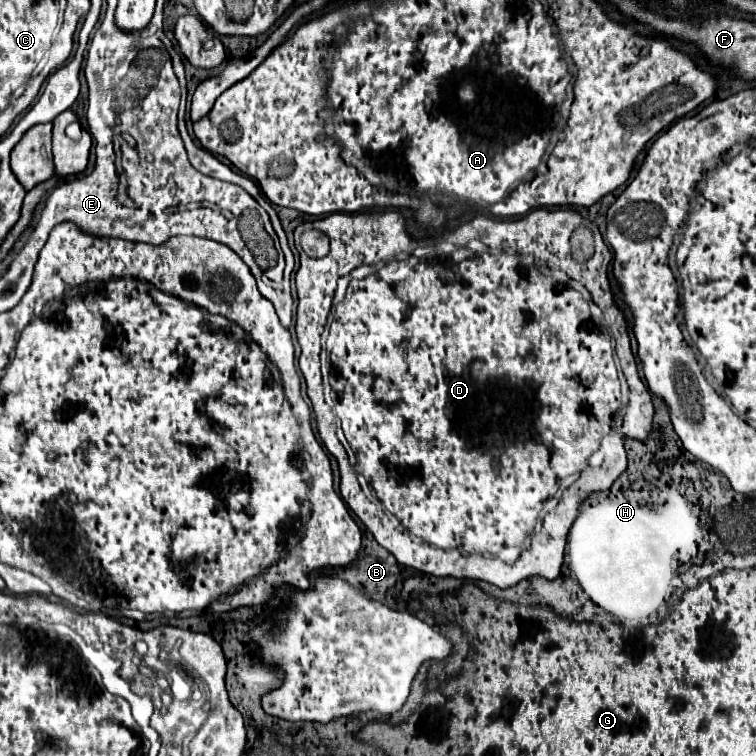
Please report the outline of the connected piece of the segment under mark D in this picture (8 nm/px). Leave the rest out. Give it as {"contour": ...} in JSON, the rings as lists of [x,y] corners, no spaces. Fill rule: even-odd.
{"contour":[[[534,209],[534,211],[530,211],[530,213],[528,213],[528,215],[524,215],[524,217],[520,217],[520,219],[512,219],[512,221],[504,221],[504,219],[492,219],[492,217],[486,217],[486,215],[478,215],[478,217],[474,217],[474,219],[472,219],[472,221],[468,221],[468,223],[462,223],[462,225],[458,225],[458,227],[456,227],[456,231],[450,231],[450,233],[444,233],[444,235],[440,235],[440,239],[444,239],[444,241],[450,241],[450,243],[454,243],[454,245],[458,245],[458,249],[456,249],[456,251],[452,251],[452,253],[438,253],[438,251],[436,251],[436,249],[434,249],[434,251],[430,251],[430,255],[428,255],[428,257],[416,257],[416,255],[412,255],[412,252],[413,252],[413,251],[414,251],[414,250],[415,250],[415,248],[416,248],[416,247],[417,247],[417,246],[418,246],[418,241],[417,241],[417,240],[415,240],[415,239],[412,239],[412,237],[410,237],[410,235],[408,235],[408,233],[406,233],[406,221],[404,221],[404,217],[402,217],[402,215],[400,215],[400,213],[396,213],[396,211],[386,211],[386,213],[334,213],[334,215],[328,215],[328,217],[324,217],[324,219],[318,219],[318,221],[312,221],[312,223],[302,223],[302,225],[300,225],[300,227],[296,227],[296,231],[294,231],[294,239],[296,239],[296,247],[298,247],[298,251],[300,251],[300,269],[298,269],[298,273],[296,273],[296,289],[298,289],[298,315],[296,315],[296,339],[298,339],[298,343],[300,343],[300,347],[302,347],[302,355],[300,355],[300,363],[298,363],[298,365],[300,365],[300,371],[302,371],[302,375],[304,375],[304,379],[306,379],[306,393],[308,393],[308,397],[310,397],[310,401],[312,401],[312,409],[314,409],[314,415],[316,415],[316,421],[318,421],[318,433],[320,433],[320,437],[322,437],[322,441],[324,441],[324,445],[326,445],[326,449],[328,449],[328,451],[330,451],[330,453],[332,453],[332,455],[334,455],[334,457],[336,457],[336,459],[338,459],[338,465],[340,465],[340,475],[342,475],[342,483],[340,483],[340,493],[342,493],[342,499],[344,499],[344,501],[346,501],[346,503],[348,503],[348,505],[350,505],[350,509],[352,509],[352,511],[354,511],[354,513],[356,513],[356,517],[358,517],[358,519],[360,519],[360,521],[362,521],[362,523],[364,523],[364,525],[366,525],[366,527],[368,527],[368,529],[370,529],[370,533],[372,533],[372,535],[374,535],[374,539],[376,539],[376,541],[378,541],[378,543],[380,543],[380,545],[382,545],[382,547],[384,547],[384,549],[388,549],[388,551],[390,551],[390,553],[392,553],[392,555],[394,555],[394,557],[396,557],[396,559],[398,559],[398,563],[402,563],[402,565],[406,565],[406,567],[414,567],[414,569],[418,569],[418,571],[422,571],[422,573],[430,573],[430,575],[436,575],[436,577],[456,577],[456,579],[463,579],[463,580],[465,580],[465,579],[466,579],[466,580],[469,580],[469,581],[476,581],[476,580],[481,580],[481,581],[488,581],[488,583],[492,583],[492,585],[496,585],[496,587],[500,587],[500,589],[506,589],[506,587],[512,587],[512,585],[516,585],[516,583],[518,583],[518,581],[522,581],[522,579],[526,579],[526,577],[530,577],[530,575],[542,575],[542,577],[546,577],[546,579],[556,579],[556,577],[558,577],[558,575],[560,575],[560,567],[562,567],[562,559],[564,559],[564,547],[566,547],[566,535],[568,535],[568,531],[570,531],[570,527],[572,527],[572,523],[574,523],[574,521],[576,521],[576,517],[578,517],[578,509],[580,509],[580,505],[582,505],[582,503],[584,503],[584,501],[586,501],[586,499],[588,499],[588,497],[590,497],[590,495],[592,495],[592,493],[596,493],[596,491],[606,491],[606,489],[610,489],[610,487],[612,487],[612,483],[614,483],[614,481],[616,481],[616,479],[618,479],[618,477],[620,477],[620,475],[622,475],[622,473],[624,473],[624,471],[626,471],[626,449],[624,449],[624,441],[626,441],[626,439],[638,439],[638,441],[646,441],[646,439],[648,439],[648,435],[650,435],[650,431],[652,431],[652,419],[654,419],[654,405],[652,405],[652,393],[650,393],[650,391],[648,391],[648,387],[646,387],[646,385],[644,385],[644,383],[642,383],[642,379],[640,379],[640,375],[638,375],[638,365],[636,365],[636,359],[634,359],[634,355],[632,355],[632,349],[630,349],[630,337],[628,337],[628,323],[626,323],[626,317],[624,317],[624,313],[622,313],[622,309],[620,309],[620,307],[618,307],[618,305],[616,305],[616,303],[614,303],[614,301],[612,301],[612,297],[614,297],[614,295],[612,295],[612,289],[610,289],[610,285],[608,285],[608,265],[610,265],[610,261],[612,261],[612,253],[610,253],[610,249],[608,249],[608,245],[606,245],[606,243],[604,243],[604,241],[602,241],[602,235],[600,235],[600,233],[598,233],[598,229],[596,229],[596,227],[594,227],[594,225],[590,225],[590,227],[592,227],[592,231],[594,231],[594,239],[596,239],[596,253],[594,253],[594,255],[592,255],[592,257],[590,257],[590,259],[588,259],[588,261],[578,261],[578,260],[576,260],[576,259],[574,259],[574,257],[573,257],[573,255],[572,255],[572,249],[571,249],[571,254],[570,254],[570,251],[568,251],[568,245],[570,245],[570,235],[572,235],[572,231],[574,231],[574,229],[576,229],[576,227],[578,227],[578,225],[584,225],[584,223],[586,223],[586,219],[582,219],[582,217],[580,217],[580,213],[578,213],[578,211],[572,211],[572,209],[554,209],[554,211],[550,211],[550,209]],[[304,229],[320,229],[320,231],[322,231],[322,233],[326,233],[326,235],[328,235],[328,239],[330,239],[330,253],[328,253],[328,255],[326,255],[326,257],[322,257],[322,259],[310,259],[310,257],[308,257],[308,255],[306,255],[306,253],[304,253],[304,251],[302,251],[302,249],[300,249],[300,233],[302,233],[302,231],[304,231]],[[470,239],[480,239],[480,241],[484,241],[484,243],[486,243],[486,247],[490,247],[490,249],[498,249],[498,251],[500,251],[500,253],[490,253],[490,251],[484,251],[484,253],[480,253],[480,255],[476,255],[476,253],[472,253],[472,251],[470,251],[470,249],[468,249],[468,247],[462,247],[462,245],[466,245],[466,243],[468,243],[468,241],[470,241]],[[504,249],[516,249],[516,251],[520,251],[520,253],[534,253],[534,255],[536,255],[536,259],[538,259],[538,267],[544,267],[544,265],[546,265],[546,267],[550,267],[550,269],[566,269],[566,270],[563,270],[563,271],[565,271],[565,272],[566,272],[566,273],[567,273],[567,274],[568,274],[568,275],[569,275],[569,277],[576,277],[576,279],[578,279],[578,281],[580,281],[580,283],[582,283],[582,285],[584,285],[584,287],[586,287],[586,289],[588,289],[588,291],[590,291],[590,293],[592,293],[592,301],[594,301],[594,303],[596,303],[596,305],[598,305],[598,307],[600,307],[600,309],[602,309],[602,311],[604,311],[604,317],[606,317],[606,321],[608,321],[608,327],[610,327],[610,329],[612,329],[612,335],[614,335],[614,341],[616,341],[616,355],[618,355],[618,359],[620,359],[620,363],[622,363],[622,369],[624,369],[624,374],[623,374],[623,371],[622,371],[622,369],[621,369],[621,366],[620,366],[620,364],[619,364],[619,361],[616,361],[616,362],[617,362],[617,369],[618,369],[618,371],[616,371],[616,365],[614,365],[614,355],[612,355],[612,343],[610,343],[610,335],[608,335],[608,333],[606,333],[606,329],[602,329],[602,327],[598,327],[598,325],[596,325],[596,323],[594,323],[594,321],[592,321],[592,315],[590,315],[590,305],[588,305],[588,301],[586,301],[586,299],[584,299],[584,297],[582,297],[582,295],[580,295],[580,293],[578,293],[578,291],[576,291],[576,289],[572,289],[572,287],[562,287],[562,285],[560,285],[560,283],[558,283],[558,281],[554,281],[554,279],[552,279],[552,277],[548,277],[548,275],[542,275],[542,273],[540,273],[540,269],[538,269],[538,267],[536,267],[536,265],[534,265],[534,267],[522,267],[522,265],[520,265],[520,263],[518,263],[518,257],[516,257],[516,255],[508,255],[508,253],[504,253]],[[400,251],[404,251],[404,253],[407,253],[407,254],[408,254],[408,257],[406,257],[406,259],[396,259],[396,255],[397,255],[397,254],[399,254],[399,253],[400,253]],[[378,261],[384,261],[384,267],[380,267],[380,269],[376,269],[376,271],[374,271],[374,273],[370,273],[370,275],[368,275],[368,277],[364,277],[364,279],[352,279],[352,281],[350,281],[350,285],[348,285],[348,289],[346,289],[346,297],[344,297],[344,299],[342,299],[342,301],[340,301],[340,303],[338,303],[338,305],[336,305],[336,306],[335,306],[335,313],[334,313],[334,315],[332,315],[332,314],[331,314],[331,309],[332,309],[332,306],[333,306],[333,300],[334,300],[334,294],[335,294],[335,291],[336,291],[336,288],[337,288],[337,282],[338,282],[338,279],[340,279],[340,277],[344,277],[344,275],[348,275],[348,273],[350,273],[350,271],[352,271],[352,269],[356,269],[356,267],[358,267],[358,265],[362,265],[362,263],[378,263]],[[320,345],[321,345],[321,346],[322,346],[322,350],[323,350],[323,349],[324,349],[324,348],[325,348],[325,349],[328,349],[328,355],[329,355],[329,353],[330,353],[330,357],[329,357],[329,358],[328,358],[328,361],[321,361],[321,357],[320,357],[320,355],[321,355],[321,352],[322,352],[322,350],[320,350]],[[506,389],[510,389],[510,397],[504,397],[504,393],[506,393]],[[502,397],[504,397],[504,419],[506,419],[506,423],[508,423],[508,427],[490,427],[490,429],[496,429],[496,431],[492,431],[492,437],[494,437],[494,439],[492,439],[492,441],[490,441],[490,447],[486,447],[486,443],[488,443],[488,441],[484,441],[484,437],[486,437],[486,435],[484,435],[484,433],[488,433],[488,429],[486,429],[486,431],[482,431],[482,429],[478,429],[478,425],[482,425],[482,421],[490,421],[490,417],[494,417],[494,413],[498,413],[498,401],[502,401]],[[622,400],[623,400],[623,401],[624,401],[624,403],[625,403],[625,402],[626,402],[626,401],[627,401],[627,400],[628,400],[628,405],[626,405],[626,417],[624,417],[624,423],[622,423],[622,427],[620,427],[620,429],[616,429],[616,431],[611,431],[611,432],[610,432],[610,429],[612,429],[612,419],[614,419],[614,415],[616,415],[616,411],[618,411],[618,409],[620,409],[620,407],[622,407]],[[596,451],[598,451],[598,452],[600,452],[600,454],[601,454],[601,455],[602,455],[602,457],[603,457],[603,462],[602,462],[602,467],[591,467],[591,464],[590,464],[590,466],[589,466],[589,467],[588,467],[588,457],[589,457],[589,458],[593,458],[593,457],[594,457],[594,456],[595,456],[595,454],[593,454],[593,455],[592,455],[592,453],[596,453]],[[574,473],[578,473],[578,478],[579,478],[579,477],[580,477],[580,479],[578,479],[578,481],[574,481],[574,482],[573,482],[573,483],[572,483],[572,484],[571,484],[571,485],[570,485],[570,487],[568,487],[568,491],[564,491],[564,495],[561,495],[561,497],[562,497],[562,501],[560,501],[560,500],[561,500],[561,497],[560,497],[560,498],[559,498],[559,501],[558,501],[558,500],[557,500],[557,498],[556,498],[556,493],[557,493],[557,492],[556,492],[556,491],[558,491],[558,487],[560,487],[560,483],[562,483],[562,481],[564,481],[564,479],[566,479],[566,477],[568,477],[568,475],[574,475]],[[360,477],[362,477],[362,478],[364,478],[364,479],[366,479],[366,481],[368,481],[368,483],[370,483],[370,485],[372,485],[372,492],[373,492],[373,493],[372,493],[372,495],[373,495],[373,499],[372,499],[372,500],[370,500],[370,499],[368,499],[368,497],[366,497],[366,495],[364,495],[364,493],[362,493],[362,489],[360,489],[360,483],[358,483],[358,478],[360,478]],[[538,517],[540,517],[540,519],[541,519],[541,528],[542,528],[542,531],[539,531],[539,529],[540,529],[540,525],[539,525],[539,527],[538,527],[538,526],[536,526],[536,529],[534,529],[534,525],[536,525],[536,521],[538,521]]]}

